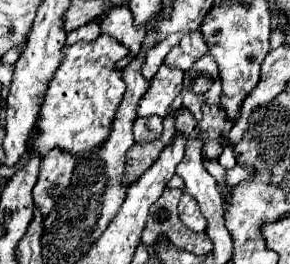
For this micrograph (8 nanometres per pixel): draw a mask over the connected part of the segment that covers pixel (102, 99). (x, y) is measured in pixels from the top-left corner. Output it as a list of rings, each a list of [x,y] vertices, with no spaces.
[[[101,34],[93,42],[77,42],[63,48],[63,62],[59,64],[41,104],[37,120],[39,134],[23,160],[31,154],[45,156],[51,148],[61,148],[79,156],[101,146],[109,138],[115,110],[125,94],[123,72],[117,68],[117,62],[127,54],[129,50],[107,34]]]

